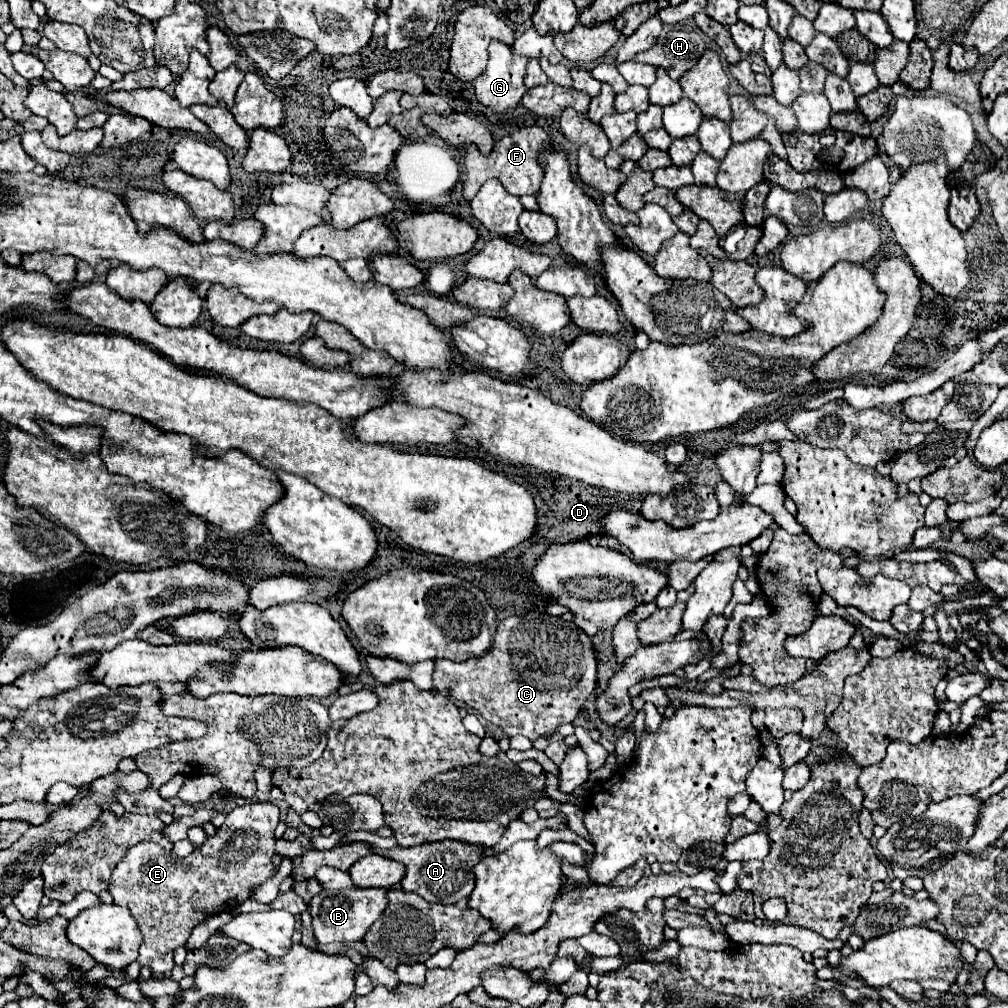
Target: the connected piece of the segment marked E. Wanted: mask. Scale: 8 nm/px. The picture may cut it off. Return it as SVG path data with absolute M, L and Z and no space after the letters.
M248 802L228 812L226 822L216 830L216 834L210 836L200 848L196 848L186 858L176 858L172 852L164 852L160 844L150 844L150 842L140 842L128 848L128 852L112 872L108 892L112 894L114 904L124 906L132 912L132 916L136 918L142 930L144 942L140 946L140 956L138 956L138 962L142 966L150 966L152 972L156 974L168 974L174 968L174 960L172 960L174 948L186 944L198 922L206 920L212 914L238 908L242 902L250 898L254 888L258 888L260 884L272 878L274 872L272 856L276 854L274 830L278 822L280 822L280 810L274 804Z

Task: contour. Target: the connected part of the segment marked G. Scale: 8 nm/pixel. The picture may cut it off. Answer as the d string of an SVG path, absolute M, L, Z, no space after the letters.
M494 40L490 44L490 56L488 56L488 64L484 68L484 72L474 80L474 92L476 92L476 100L482 104L482 106L488 106L492 108L496 114L506 114L508 110L514 110L526 88L524 88L524 74L526 74L526 62L528 58L526 56L518 56L512 52L510 46Z

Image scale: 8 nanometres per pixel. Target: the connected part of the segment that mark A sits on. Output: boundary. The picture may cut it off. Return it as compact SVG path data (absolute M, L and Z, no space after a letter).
M442 840L432 844L418 844L410 848L378 848L368 844L376 854L382 854L390 860L396 860L406 866L406 874L402 878L402 888L408 892L416 892L428 902L440 904L456 904L462 898L468 898L474 890L474 872L472 866L484 858L484 848L474 844L464 844L460 840Z

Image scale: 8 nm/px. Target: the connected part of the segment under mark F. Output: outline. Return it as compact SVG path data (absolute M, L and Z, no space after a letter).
M526 126L526 128L518 128L512 134L504 136L502 140L498 140L492 148L492 152L488 156L480 154L480 150L472 144L466 148L466 156L464 156L464 166L466 166L466 176L464 176L464 190L462 196L466 200L472 200L474 194L480 190L480 186L490 180L490 178L498 178L502 182L502 186L516 196L524 196L524 194L538 194L540 190L540 182L544 176L544 168L540 164L540 154L544 150L554 150L554 142L550 140L550 136L540 128L540 126Z

